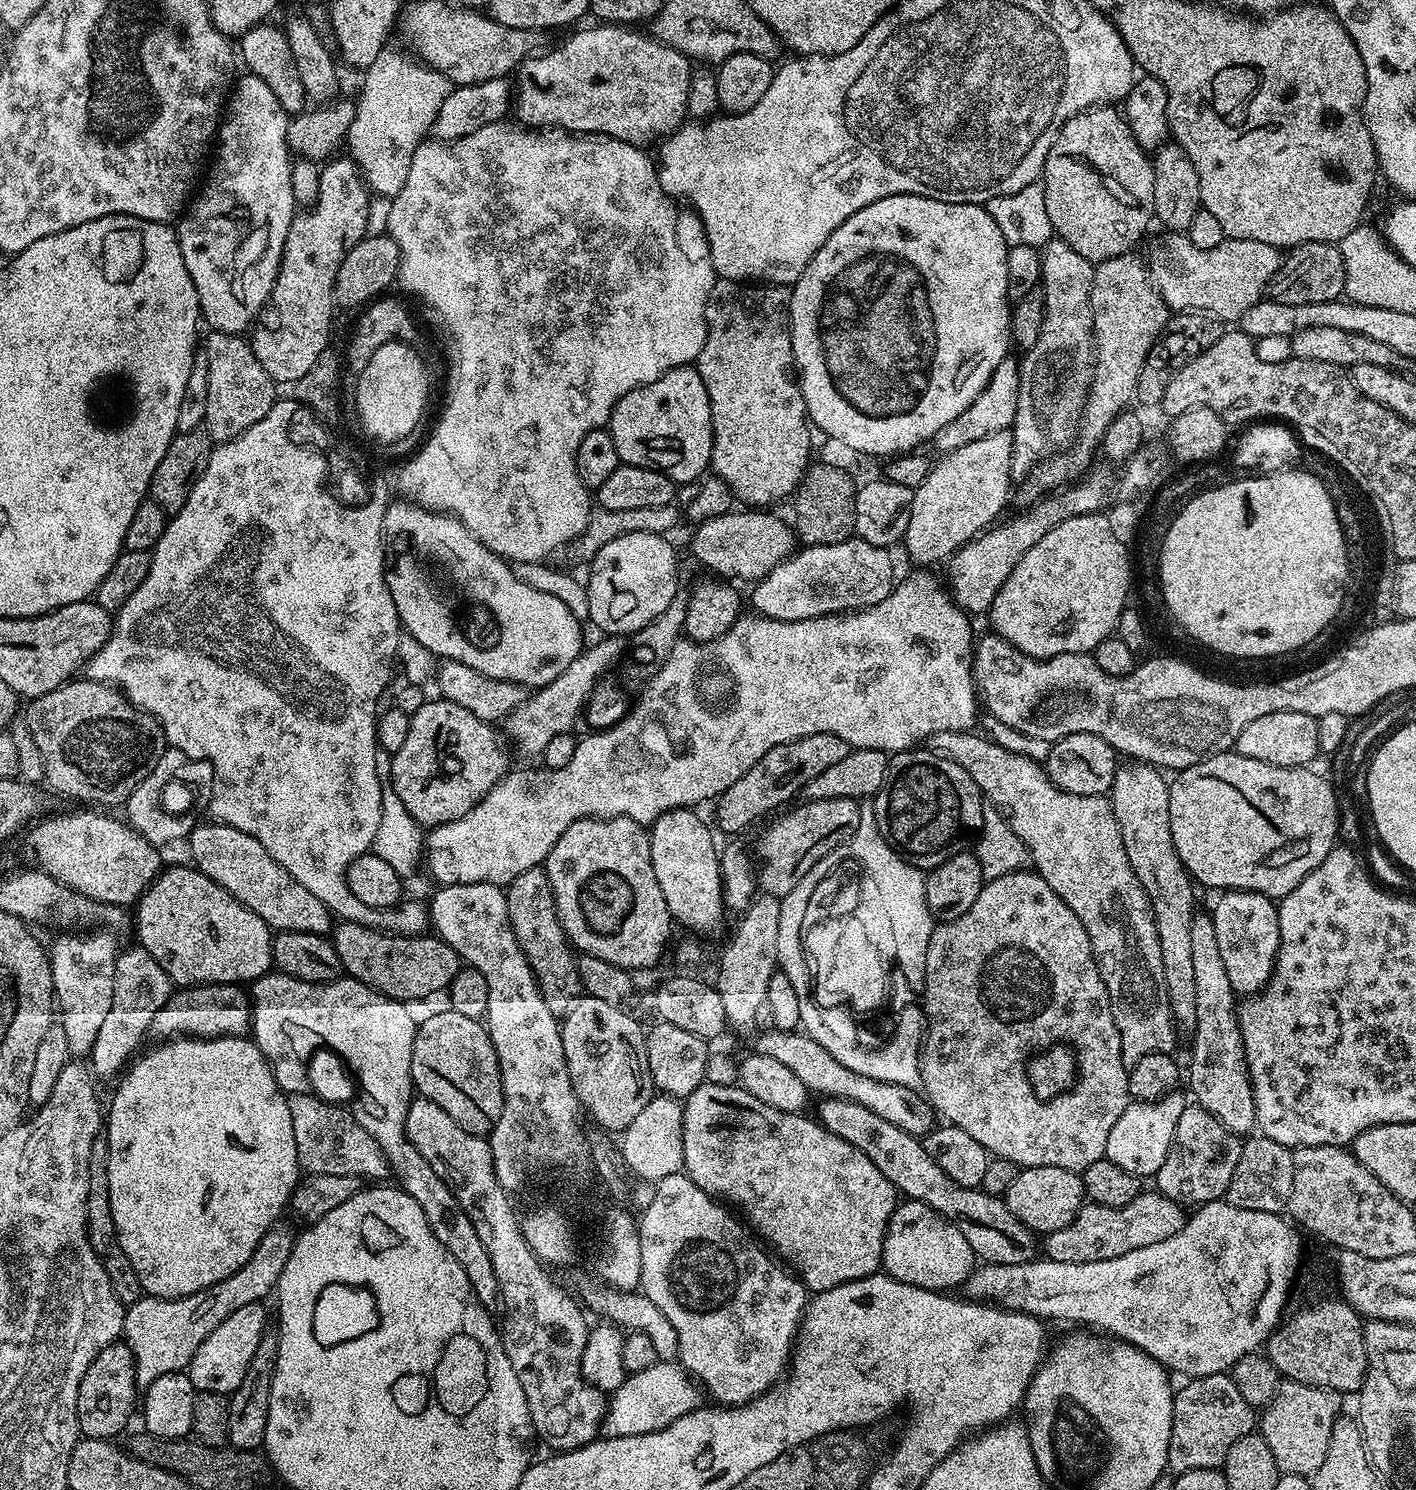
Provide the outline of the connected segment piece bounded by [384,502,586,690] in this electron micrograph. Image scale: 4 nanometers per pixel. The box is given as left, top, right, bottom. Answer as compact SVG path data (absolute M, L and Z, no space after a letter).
M411 502L389 503L384 519L386 586L394 600L403 631L409 632L426 651L441 661L453 660L474 666L490 678L502 678L523 688L545 688L578 658L586 639L580 633L581 617L576 616L562 598L526 586L512 572L512 564L494 554L460 524L457 516L431 512Z

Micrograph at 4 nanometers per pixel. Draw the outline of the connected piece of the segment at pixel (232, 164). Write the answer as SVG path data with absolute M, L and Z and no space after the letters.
M251 74L242 76L231 89L226 115L218 129L218 147L211 161L212 173L208 181L207 176L203 181L205 184L204 189L203 184L199 189L200 197L198 192L178 223L182 258L186 262L186 270L190 270L194 290L198 290L201 317L206 324L208 320L207 327L211 331L237 334L247 333L259 321L265 304L272 297L272 283L280 269L286 234L292 217L298 212L294 190L290 190L292 160L286 142L289 113L278 106L278 98L274 98L273 91L266 82L262 82L262 78Z

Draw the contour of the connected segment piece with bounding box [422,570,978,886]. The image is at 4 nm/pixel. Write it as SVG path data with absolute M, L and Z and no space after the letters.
M912 570L908 577L904 581L897 583L893 587L892 592L886 598L882 598L882 602L878 602L874 606L869 608L861 608L859 610L849 610L846 612L841 612L835 616L819 616L818 618L806 618L805 620L775 620L769 616L762 616L759 614L748 614L741 615L740 619L734 622L734 626L730 626L730 630L726 630L726 634L722 634L718 638L714 638L710 642L705 644L698 644L695 640L691 638L680 639L670 650L668 656L663 657L659 661L656 673L648 680L648 685L640 692L640 697L634 700L634 703L629 707L628 712L625 716L617 722L616 725L612 725L609 728L603 730L592 730L587 734L588 737L583 740L583 738L577 739L576 749L574 750L574 758L570 758L570 766L562 766L555 770L549 770L543 766L537 767L538 770L535 772L534 769L528 768L525 772L516 772L516 770L509 771L507 776L504 776L500 781L498 781L487 794L482 798L482 802L478 802L478 806L474 806L466 814L462 814L462 818L458 818L454 822L446 822L445 824L438 825L437 828L431 829L426 836L426 847L423 849L422 860L426 865L428 863L428 872L437 881L437 885L443 886L446 884L499 884L501 886L507 886L510 881L514 878L518 878L518 874L522 874L526 870L531 868L538 868L543 865L544 861L548 859L550 850L554 846L554 842L558 842L558 838L562 838L562 834L566 834L566 829L569 828L574 822L579 820L609 820L615 816L629 816L634 822L639 824L650 826L663 812L669 812L675 808L691 808L695 809L696 804L704 804L707 802L715 801L716 797L721 796L730 786L734 786L734 782L738 782L738 778L742 778L742 774L746 774L746 770L750 770L750 766L754 766L754 762L758 762L758 758L762 758L762 754L766 754L770 750L774 750L774 746L782 746L786 742L791 740L797 740L798 738L806 738L810 734L834 734L838 738L842 738L847 742L849 749L854 748L869 748L870 750L882 750L883 752L889 754L895 754L897 752L906 752L915 749L917 746L923 745L927 741L929 736L934 735L936 732L945 732L946 730L954 730L955 732L967 732L973 727L972 723L976 720L976 708L978 712L978 697L976 695L976 683L972 681L972 653L974 651L974 635L972 636L972 624L970 621L969 613L965 612L964 609L957 606L955 600L952 598L951 591L942 583L938 577L932 573L932 570Z

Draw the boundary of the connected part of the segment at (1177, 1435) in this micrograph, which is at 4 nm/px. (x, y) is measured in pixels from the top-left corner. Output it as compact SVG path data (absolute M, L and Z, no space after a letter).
M1219 1372L1189 1379L1184 1389L1172 1398L1172 1429L1167 1471L1172 1474L1190 1470L1223 1469L1230 1446L1257 1427L1258 1416L1246 1398L1238 1394L1231 1375Z

